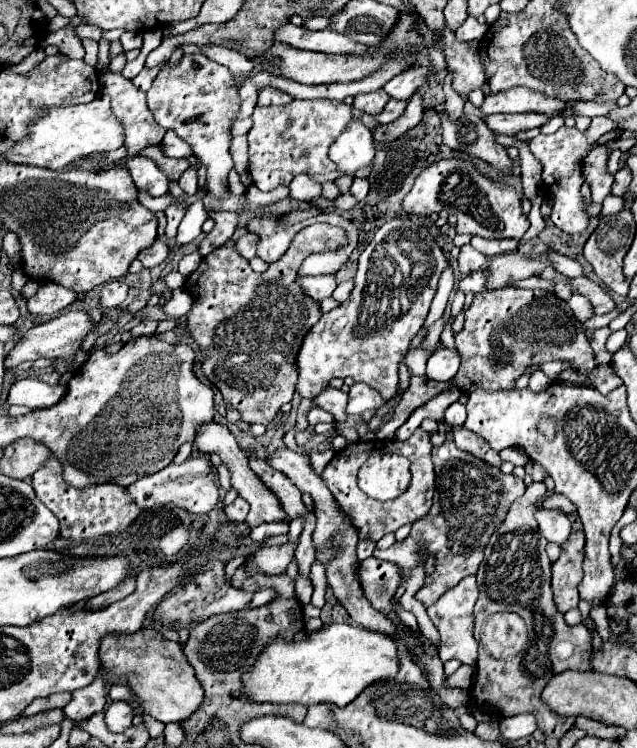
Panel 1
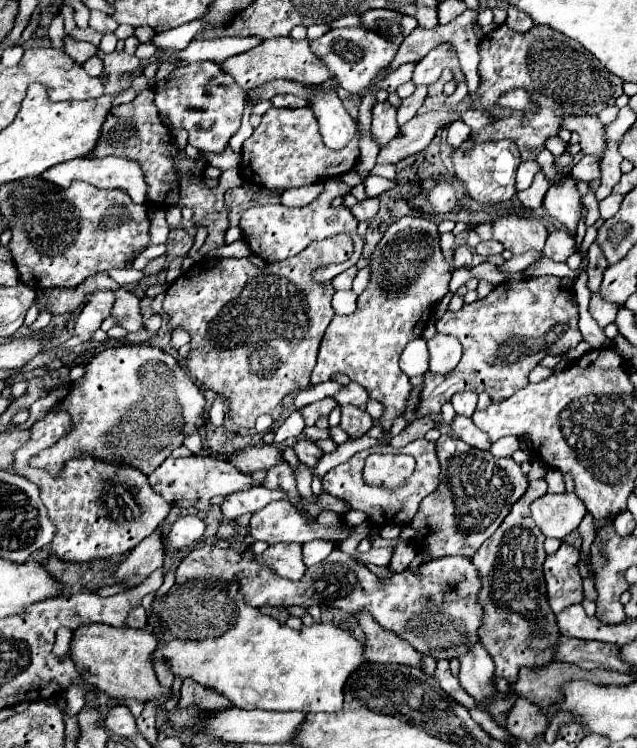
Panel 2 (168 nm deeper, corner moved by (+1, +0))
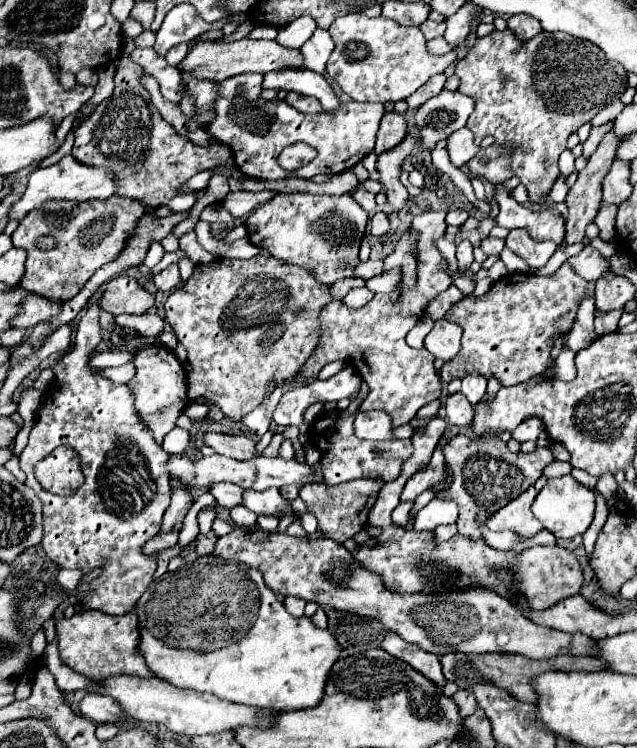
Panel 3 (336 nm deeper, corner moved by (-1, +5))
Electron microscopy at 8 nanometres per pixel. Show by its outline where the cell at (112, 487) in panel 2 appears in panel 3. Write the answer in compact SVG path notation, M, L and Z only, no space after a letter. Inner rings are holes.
M97 296L97 300L87 306L85 316L77 324L73 352L65 354L55 364L55 368L53 368L55 382L53 382L51 390L45 392L45 402L41 404L35 426L29 434L29 442L19 456L19 462L21 462L21 470L27 474L25 484L29 488L33 488L43 502L45 538L41 544L43 544L47 556L53 562L57 562L61 568L79 568L83 572L99 568L101 562L107 560L107 564L103 564L103 574L79 590L79 592L87 594L87 598L81 604L87 606L89 610L101 610L105 614L125 614L135 606L135 602L141 598L143 590L147 590L151 576L157 568L155 560L141 554L141 546L159 532L161 518L169 506L171 486L169 486L169 474L165 470L165 460L169 454L159 444L155 444L153 434L141 424L141 420L133 408L133 396L131 396L129 388L115 386L111 380L107 380L103 376L95 376L87 368L89 354L101 342L101 326L99 326L101 300L103 300L103 296ZM61 444L71 446L79 454L81 470L85 476L83 486L79 486L69 496L57 496L57 494L45 492L43 486L39 486L39 482L33 476L35 462Z

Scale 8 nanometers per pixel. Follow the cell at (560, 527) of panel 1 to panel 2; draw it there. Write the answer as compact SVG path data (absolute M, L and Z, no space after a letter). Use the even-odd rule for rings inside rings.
M547 493L531 505L531 517L545 537L563 539L583 521L587 509L575 493Z

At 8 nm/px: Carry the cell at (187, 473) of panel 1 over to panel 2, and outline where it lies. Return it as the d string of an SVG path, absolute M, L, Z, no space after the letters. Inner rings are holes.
M191 455L187 459L167 457L151 475L149 481L153 483L155 491L161 491L165 499L173 507L197 507L199 511L207 511L211 507L211 497L225 497L235 491L249 491L253 489L253 477L249 473L241 473L231 461L215 459L215 457L201 457Z

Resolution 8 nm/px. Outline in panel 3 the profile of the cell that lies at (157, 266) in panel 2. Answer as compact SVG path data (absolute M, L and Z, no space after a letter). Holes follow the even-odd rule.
M171 264L169 268L165 268L159 274L153 274L151 280L157 286L157 290L173 290L179 284L179 268L177 268L177 264Z

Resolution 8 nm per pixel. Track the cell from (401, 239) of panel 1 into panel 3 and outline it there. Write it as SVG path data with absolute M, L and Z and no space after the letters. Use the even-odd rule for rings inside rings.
M423 212L413 218L411 230L421 238L417 240L417 278L415 286L407 286L403 280L389 294L375 294L363 308L351 310L341 300L325 306L321 312L321 340L313 356L303 364L301 378L317 378L319 370L335 360L345 360L361 374L369 386L369 394L359 410L387 410L393 426L403 426L413 420L415 412L441 396L441 380L433 368L431 354L427 350L413 350L407 346L407 332L419 322L425 306L451 286L451 278L445 272L445 258L437 250L435 242L445 234L445 212Z

